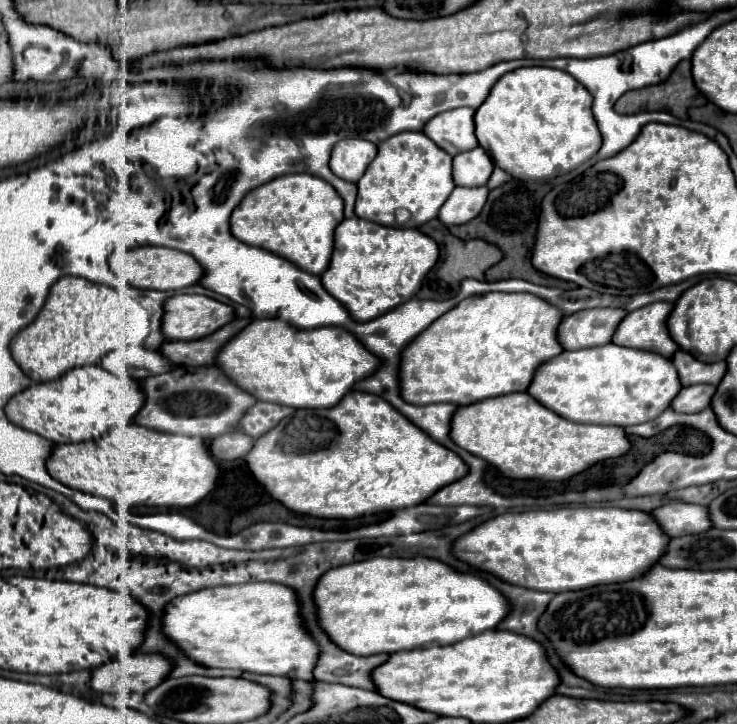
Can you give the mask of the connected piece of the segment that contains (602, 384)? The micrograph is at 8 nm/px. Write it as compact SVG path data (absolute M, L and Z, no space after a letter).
M605 344L583 350L565 350L553 360L543 362L527 394L531 394L545 408L573 422L595 422L613 426L631 426L657 418L669 408L671 400L681 390L673 362L655 352Z

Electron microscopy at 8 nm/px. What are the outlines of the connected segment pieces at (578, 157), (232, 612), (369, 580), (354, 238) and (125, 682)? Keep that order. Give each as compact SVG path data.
M543 66L517 68L507 72L491 88L485 102L475 112L475 136L495 160L495 164L519 180L551 180L587 162L601 146L601 134L591 114L589 92L567 72Z
M249 582L177 596L165 606L161 632L199 666L313 680L317 644L303 630L297 594L283 584Z
M371 558L367 562L337 566L317 580L313 602L317 606L317 624L329 640L357 656L365 656L363 652L393 654L399 650L447 646L483 630L491 630L493 624L501 620L501 612L505 612L505 600L501 600L481 576L455 572L431 558Z
M361 218L343 220L335 228L335 248L331 264L321 276L325 290L339 300L357 322L373 320L415 296L425 274L435 266L439 246L419 230L391 228Z
M137 654L131 656L125 664L123 660L113 660L93 668L89 686L91 690L103 694L123 692L123 686L129 692L145 694L149 688L155 688L161 680L165 680L169 672L171 664L167 658L159 654Z

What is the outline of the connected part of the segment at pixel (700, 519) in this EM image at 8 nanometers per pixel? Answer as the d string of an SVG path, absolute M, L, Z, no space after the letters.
M669 502L655 510L651 516L657 520L659 528L667 536L685 536L691 532L705 532L709 528L709 516L705 516L705 506L685 504L685 502Z

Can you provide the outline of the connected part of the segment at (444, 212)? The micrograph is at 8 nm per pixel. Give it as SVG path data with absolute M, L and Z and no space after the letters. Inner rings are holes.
M457 186L451 196L447 198L447 202L441 206L439 210L439 220L445 226L459 226L459 224L467 224L469 220L473 220L485 200L487 200L487 186L481 188L461 188Z

